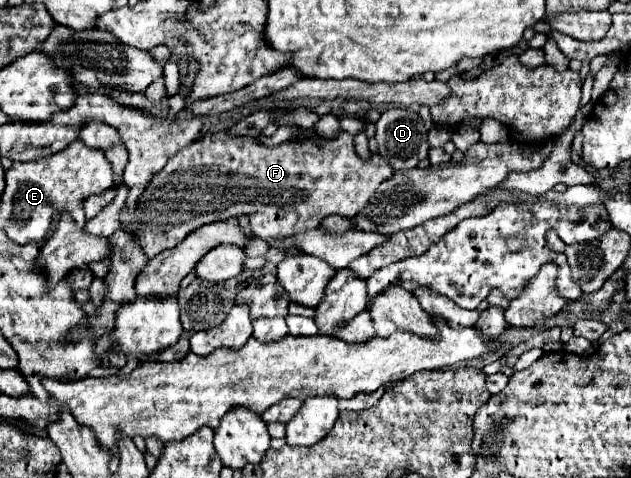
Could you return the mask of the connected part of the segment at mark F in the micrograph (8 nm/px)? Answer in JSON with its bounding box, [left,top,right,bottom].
[119,132,393,258]

